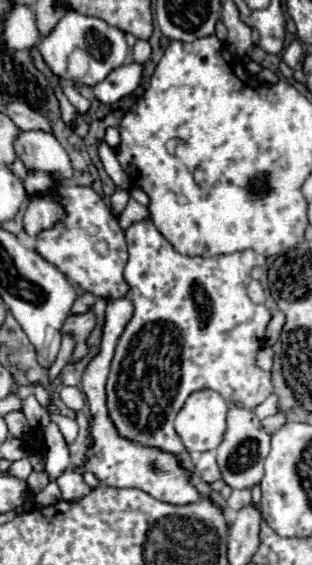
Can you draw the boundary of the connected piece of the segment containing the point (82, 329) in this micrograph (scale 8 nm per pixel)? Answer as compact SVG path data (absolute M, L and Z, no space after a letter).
M85 312L85 314L79 314L79 316L69 316L63 324L63 334L67 332L73 332L75 336L75 350L73 350L73 356L71 356L71 362L77 362L79 358L83 358L87 354L87 336L89 332L93 330L95 326L95 316L91 312Z

